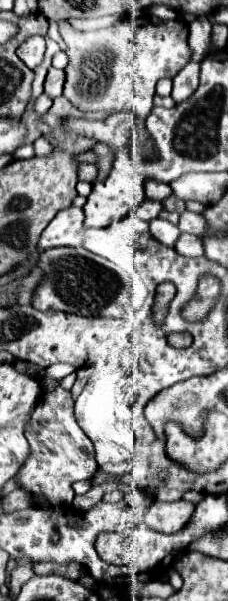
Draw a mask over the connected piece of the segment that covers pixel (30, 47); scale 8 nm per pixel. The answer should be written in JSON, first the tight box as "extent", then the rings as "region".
{"extent":[16,37,46,69],"region":[[[30,37],[30,39],[26,39],[26,41],[18,47],[16,55],[18,55],[30,69],[36,69],[36,67],[42,63],[42,59],[44,59],[44,51],[46,51],[46,41],[44,41],[44,37]]]}

